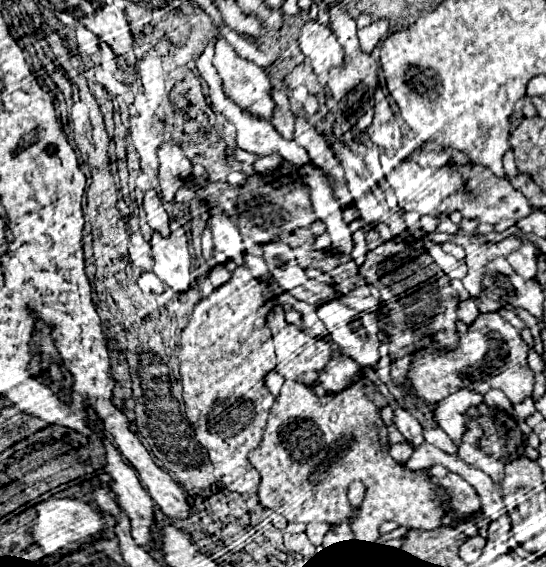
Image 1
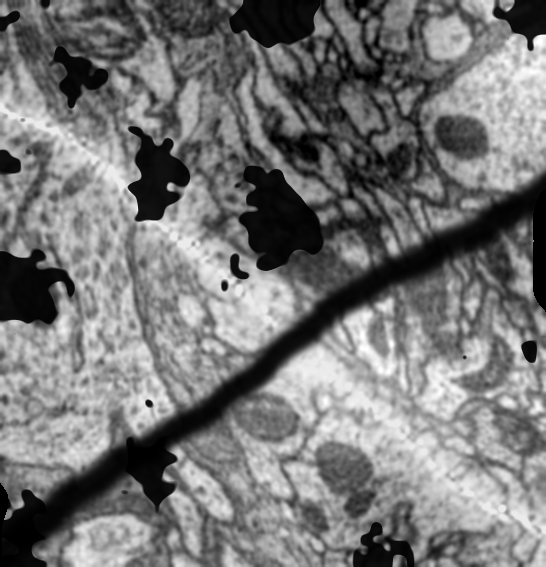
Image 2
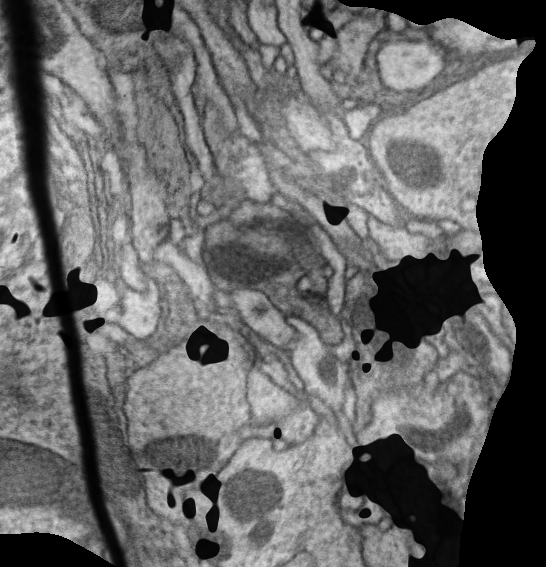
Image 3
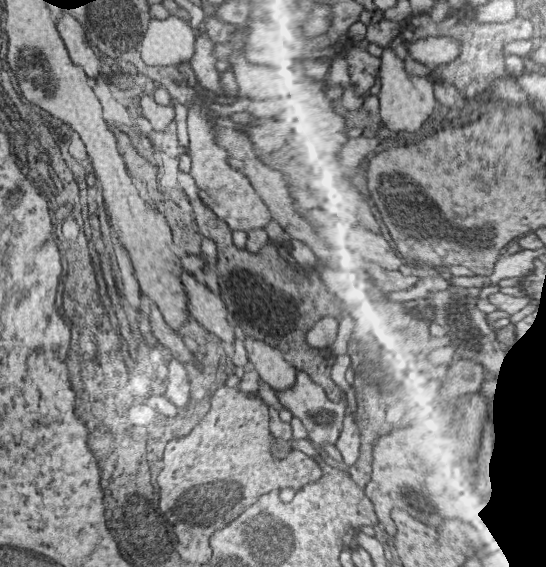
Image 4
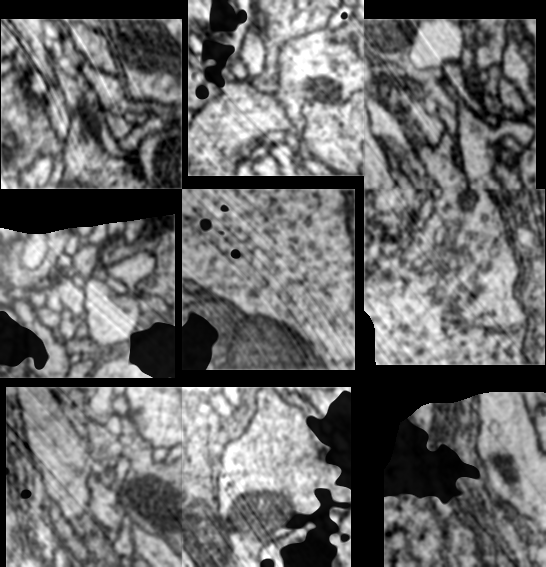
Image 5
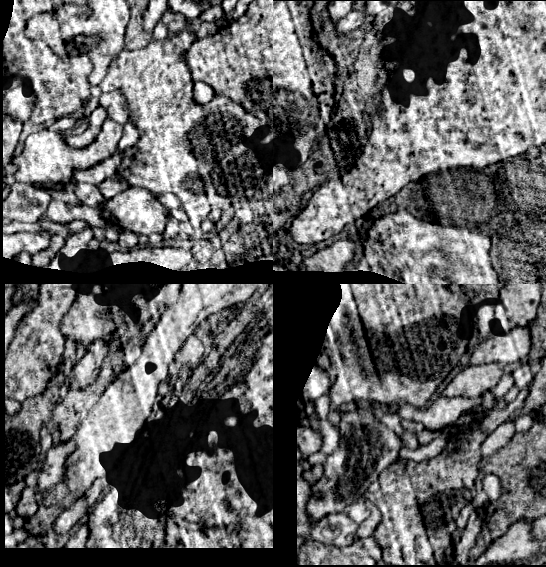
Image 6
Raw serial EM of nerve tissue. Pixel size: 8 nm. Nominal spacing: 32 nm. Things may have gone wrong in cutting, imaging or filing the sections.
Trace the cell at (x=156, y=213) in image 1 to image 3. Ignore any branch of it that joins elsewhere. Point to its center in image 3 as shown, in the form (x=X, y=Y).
(x=130, y=267)

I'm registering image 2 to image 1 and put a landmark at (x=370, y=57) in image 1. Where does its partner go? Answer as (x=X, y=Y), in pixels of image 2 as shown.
(x=408, y=121)

